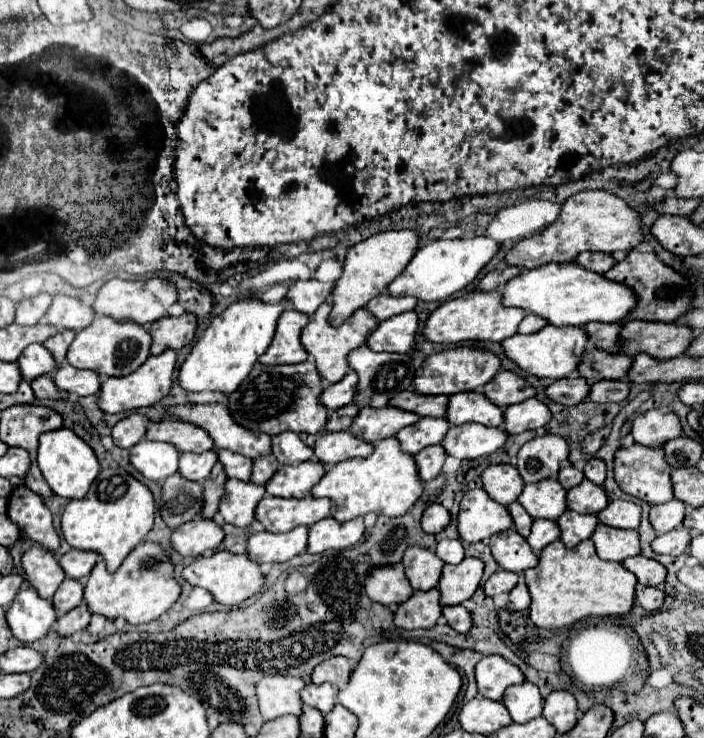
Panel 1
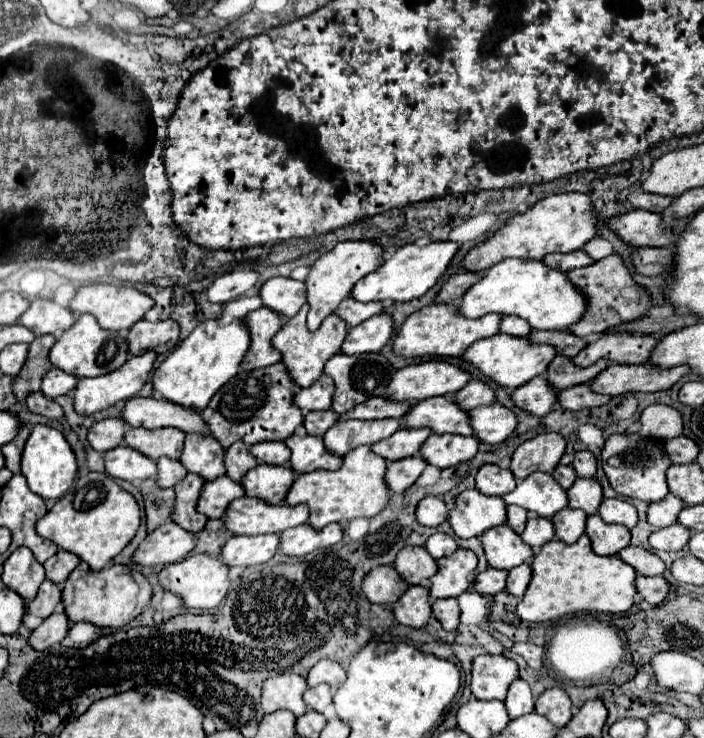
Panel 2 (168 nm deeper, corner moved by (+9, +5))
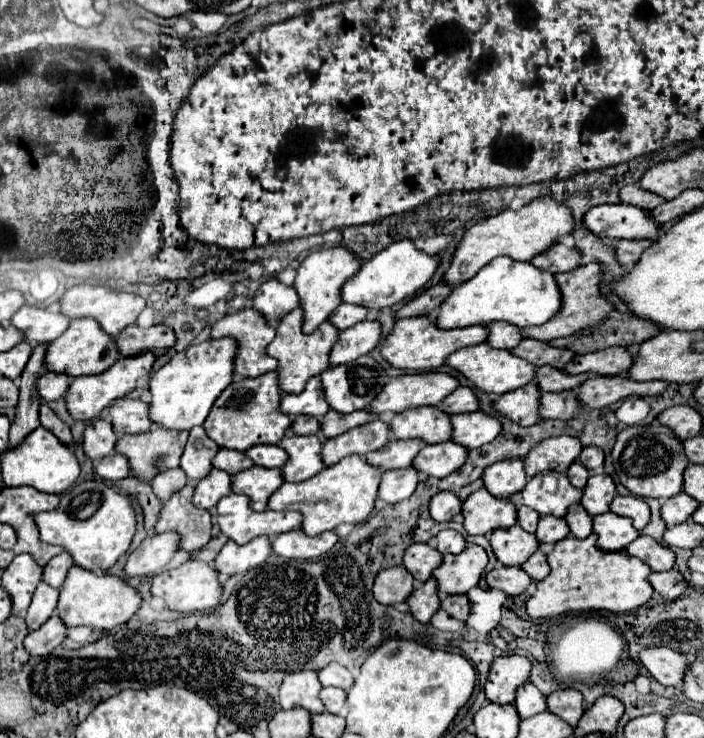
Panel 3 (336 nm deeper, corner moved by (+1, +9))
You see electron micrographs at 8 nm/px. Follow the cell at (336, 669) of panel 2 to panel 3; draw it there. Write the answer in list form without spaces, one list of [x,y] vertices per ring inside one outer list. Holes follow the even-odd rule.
[[[329,664],[319,672],[319,682],[323,686],[337,686],[343,690],[349,690],[353,686],[353,676],[345,666],[339,664]]]

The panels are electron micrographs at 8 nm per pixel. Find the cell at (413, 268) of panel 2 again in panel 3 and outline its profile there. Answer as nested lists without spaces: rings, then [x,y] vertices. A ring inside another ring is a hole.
[[[411,240],[393,242],[391,246],[375,254],[371,260],[367,260],[355,276],[345,280],[345,284],[341,286],[341,300],[375,310],[393,306],[405,298],[415,296],[417,290],[433,276],[437,264],[439,264],[437,256],[427,256],[419,252]]]

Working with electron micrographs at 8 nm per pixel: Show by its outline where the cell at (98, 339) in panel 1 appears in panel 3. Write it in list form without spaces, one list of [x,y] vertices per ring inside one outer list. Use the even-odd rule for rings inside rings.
[[[75,318],[69,322],[69,328],[53,340],[45,350],[45,368],[49,372],[63,372],[71,378],[75,376],[91,376],[105,372],[111,364],[119,360],[119,350],[115,348],[115,342],[95,324],[91,318]]]

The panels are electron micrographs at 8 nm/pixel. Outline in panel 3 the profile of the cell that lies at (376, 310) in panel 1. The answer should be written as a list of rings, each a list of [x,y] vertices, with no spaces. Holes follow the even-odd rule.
[[[339,304],[335,308],[335,312],[329,316],[329,322],[337,328],[337,330],[345,330],[347,326],[353,326],[355,322],[365,320],[367,310],[353,306],[353,304]]]

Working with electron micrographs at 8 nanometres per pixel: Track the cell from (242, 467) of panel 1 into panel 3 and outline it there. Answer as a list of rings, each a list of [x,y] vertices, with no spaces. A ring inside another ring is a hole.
[[[191,428],[179,466],[189,480],[201,480],[207,476],[207,472],[211,472],[211,460],[215,452],[219,452],[219,446],[203,432],[203,428]]]

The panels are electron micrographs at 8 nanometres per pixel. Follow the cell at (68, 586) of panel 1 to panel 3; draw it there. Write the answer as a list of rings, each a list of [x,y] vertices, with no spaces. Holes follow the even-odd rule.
[[[41,582],[33,594],[31,606],[27,608],[27,616],[25,616],[27,628],[37,630],[55,612],[57,600],[59,600],[59,592],[55,588],[51,588],[49,584]]]

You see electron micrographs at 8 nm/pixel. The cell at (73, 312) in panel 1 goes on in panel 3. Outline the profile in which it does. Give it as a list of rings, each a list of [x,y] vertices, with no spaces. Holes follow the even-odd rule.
[[[23,306],[13,314],[11,324],[23,332],[27,342],[49,344],[59,334],[63,334],[63,330],[67,330],[69,320],[61,312],[49,312],[37,306]]]

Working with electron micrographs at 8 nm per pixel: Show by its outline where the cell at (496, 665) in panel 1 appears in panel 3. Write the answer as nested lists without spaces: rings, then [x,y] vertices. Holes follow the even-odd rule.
[[[499,656],[491,664],[485,694],[495,704],[513,704],[515,690],[529,680],[531,662],[525,656]]]

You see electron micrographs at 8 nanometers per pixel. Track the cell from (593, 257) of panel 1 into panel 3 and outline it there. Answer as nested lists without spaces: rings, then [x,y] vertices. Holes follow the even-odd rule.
[[[553,244],[539,256],[531,258],[531,264],[539,270],[547,270],[547,272],[555,274],[555,272],[569,272],[569,270],[577,268],[581,264],[579,260],[581,260],[581,254],[575,248]]]

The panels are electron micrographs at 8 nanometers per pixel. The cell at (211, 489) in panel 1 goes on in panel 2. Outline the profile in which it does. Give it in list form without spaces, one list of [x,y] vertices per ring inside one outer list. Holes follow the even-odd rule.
[[[187,474],[179,484],[175,484],[177,502],[171,518],[189,532],[199,532],[207,522],[207,516],[197,512],[197,500],[201,496],[203,484],[205,480],[199,474]]]

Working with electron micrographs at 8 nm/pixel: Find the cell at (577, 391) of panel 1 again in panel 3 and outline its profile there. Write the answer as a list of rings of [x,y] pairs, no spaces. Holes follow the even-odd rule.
[[[529,382],[513,392],[499,396],[493,402],[497,416],[507,416],[519,426],[533,426],[539,420],[539,388],[535,382]]]

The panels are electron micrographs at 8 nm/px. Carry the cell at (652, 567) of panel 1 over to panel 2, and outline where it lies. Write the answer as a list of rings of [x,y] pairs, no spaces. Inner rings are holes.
[[[627,546],[619,552],[619,558],[633,566],[637,574],[641,576],[661,576],[665,570],[665,564],[659,556],[655,556],[653,552],[645,550],[645,548],[637,548],[637,546]]]

